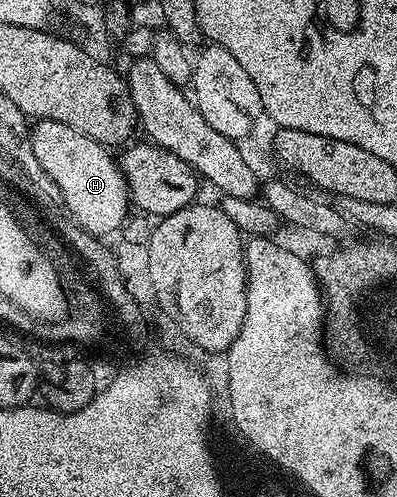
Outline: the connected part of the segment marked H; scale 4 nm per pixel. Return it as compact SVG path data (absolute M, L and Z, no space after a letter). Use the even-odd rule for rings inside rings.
M39 119L30 128L32 153L44 168L44 173L56 181L56 189L62 194L60 203L70 210L70 215L92 235L113 236L126 222L132 211L130 190L122 176L121 166L101 143L76 133L72 125L60 121ZM114 231L114 234L112 234Z

